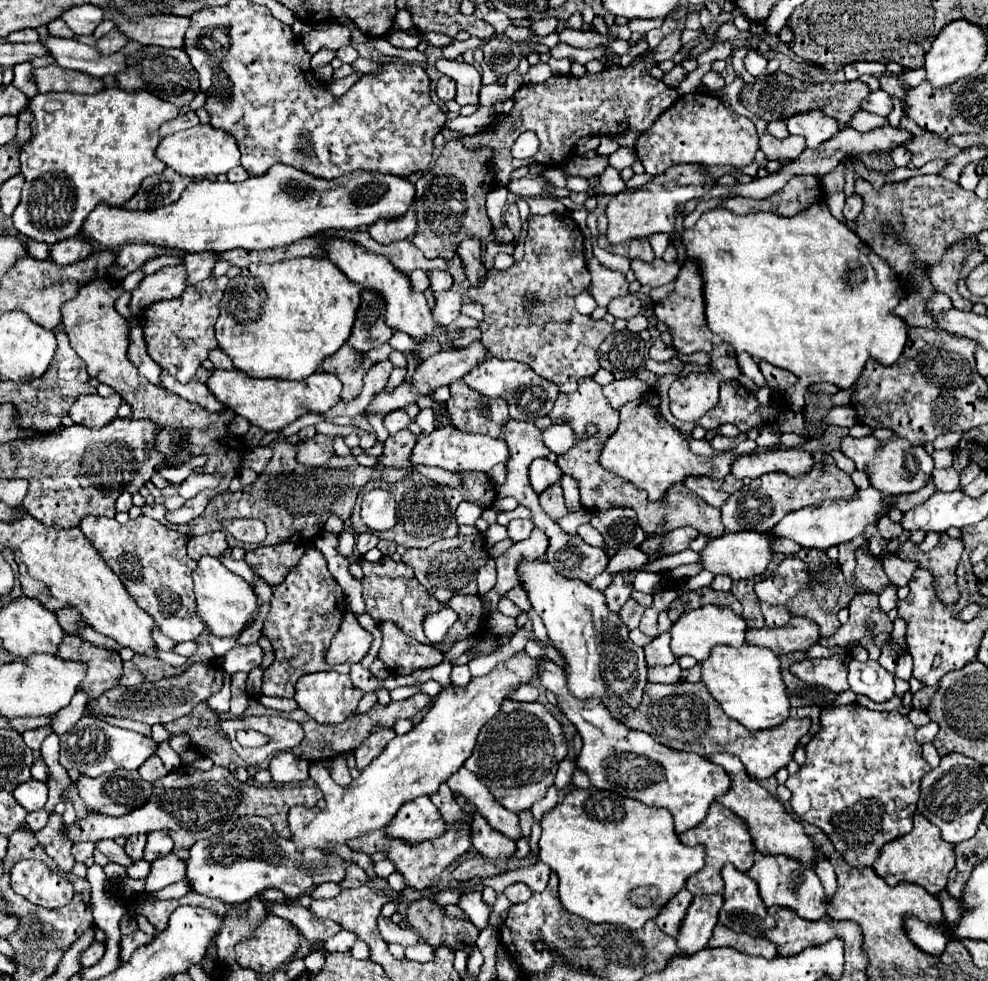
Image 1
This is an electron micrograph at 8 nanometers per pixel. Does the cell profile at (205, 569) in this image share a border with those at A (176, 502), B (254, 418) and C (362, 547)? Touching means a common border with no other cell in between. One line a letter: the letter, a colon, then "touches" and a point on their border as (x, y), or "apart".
A: apart
B: apart
C: apart

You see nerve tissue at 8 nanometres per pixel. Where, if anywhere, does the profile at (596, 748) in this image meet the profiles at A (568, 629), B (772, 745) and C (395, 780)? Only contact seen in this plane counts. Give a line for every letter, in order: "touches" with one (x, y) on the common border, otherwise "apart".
A: touches (588, 697)
B: touches (659, 742)
C: touches (541, 668)

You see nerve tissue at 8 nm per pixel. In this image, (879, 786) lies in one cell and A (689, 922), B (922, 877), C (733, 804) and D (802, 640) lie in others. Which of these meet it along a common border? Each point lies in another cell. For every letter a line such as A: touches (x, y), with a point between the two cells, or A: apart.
A: apart
B: touches (895, 838)
C: touches (792, 813)
D: apart

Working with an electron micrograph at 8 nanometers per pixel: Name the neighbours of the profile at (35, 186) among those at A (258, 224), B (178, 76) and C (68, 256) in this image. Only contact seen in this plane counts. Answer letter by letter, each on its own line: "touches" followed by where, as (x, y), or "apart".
A: touches (94, 208)
B: touches (150, 94)
C: touches (64, 239)

